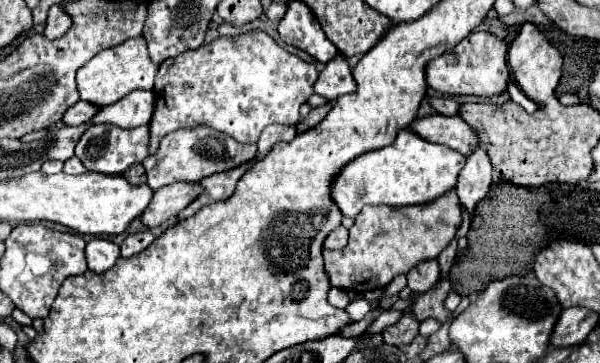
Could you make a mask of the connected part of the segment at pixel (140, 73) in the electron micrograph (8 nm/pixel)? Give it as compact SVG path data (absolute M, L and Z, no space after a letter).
M137 36L125 40L115 48L99 52L87 64L83 64L77 72L77 90L81 94L81 100L87 100L97 106L109 106L137 88L153 90L155 74L157 74L157 64L153 64L151 58L147 56L147 42L143 40L143 36Z

